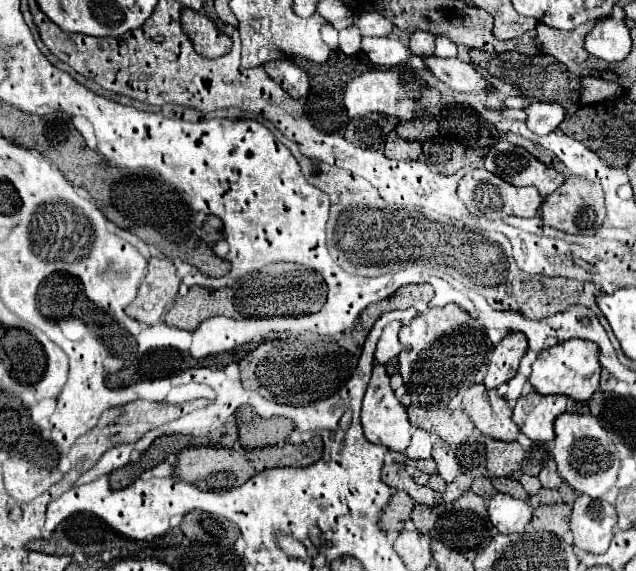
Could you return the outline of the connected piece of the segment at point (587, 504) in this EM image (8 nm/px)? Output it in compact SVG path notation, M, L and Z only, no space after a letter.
M586 496L576 498L570 514L570 528L574 534L574 544L578 548L594 554L606 552L614 526L616 508L612 504Z

